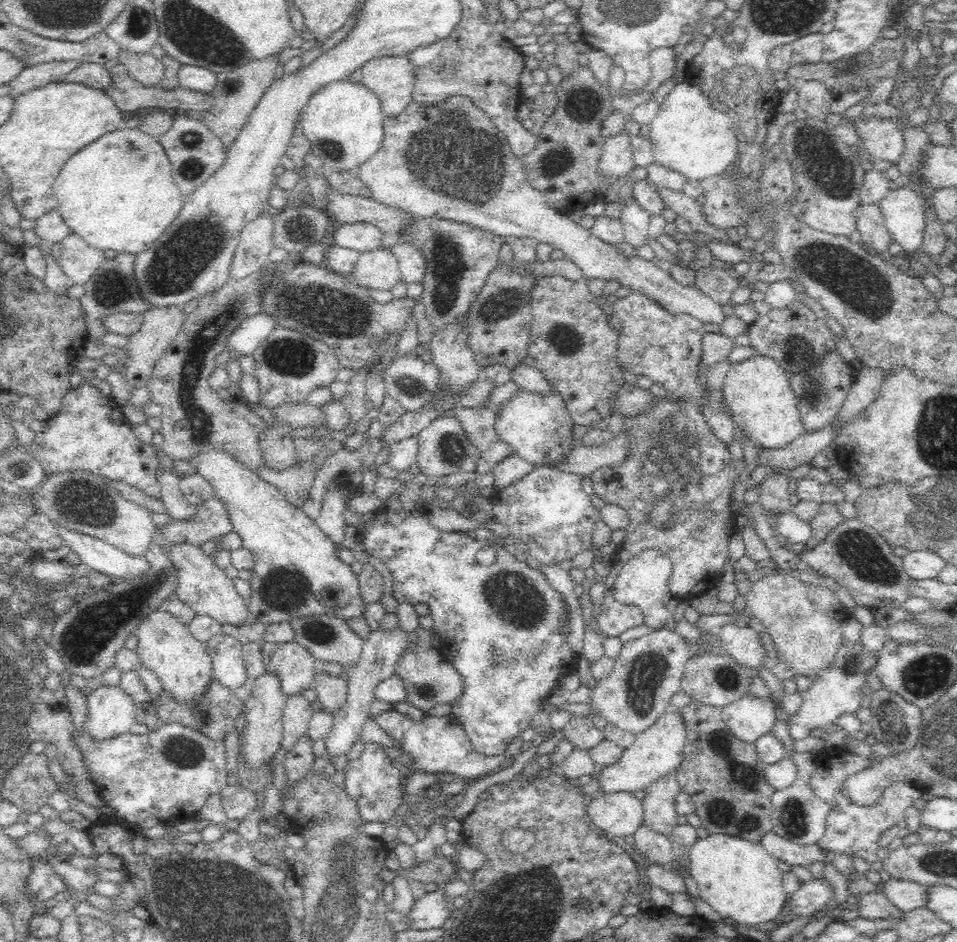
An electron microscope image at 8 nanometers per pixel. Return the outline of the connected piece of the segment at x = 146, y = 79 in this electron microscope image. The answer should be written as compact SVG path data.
M121 48L119 62L128 69L132 79L146 87L157 85L164 76L163 61L156 59L152 53L136 55Z

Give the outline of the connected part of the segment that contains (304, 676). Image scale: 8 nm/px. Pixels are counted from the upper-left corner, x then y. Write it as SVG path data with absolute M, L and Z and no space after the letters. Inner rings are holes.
M298 642L261 644L265 669L280 678L286 697L313 688L319 663L308 649Z

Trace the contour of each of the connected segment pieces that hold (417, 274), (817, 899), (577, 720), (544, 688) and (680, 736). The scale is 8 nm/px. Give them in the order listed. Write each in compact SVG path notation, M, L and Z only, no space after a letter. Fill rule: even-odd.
M403 241L389 250L398 260L402 283L421 283L426 274L426 259L422 257L422 253L412 243Z
M812 878L802 883L791 897L787 897L785 910L787 913L795 914L796 917L815 914L833 899L833 895L832 887L826 879Z
M571 716L564 728L564 740L568 740L573 745L574 750L592 750L594 746L598 746L599 742L605 740L602 731L598 730L586 716Z
M379 508L374 512L372 518L358 531L359 535L357 540L361 540L367 556L374 556L379 558L380 561L389 568L392 574L392 588L393 596L402 604L403 602L416 605L419 602L428 604L430 608L430 615L434 620L432 629L440 638L441 650L446 661L452 663L452 666L460 673L462 681L464 681L464 694L456 700L456 704L452 707L451 715L458 718L462 727L465 729L468 739L471 741L472 747L476 752L486 756L500 756L506 752L510 741L516 740L525 730L530 729L533 724L534 716L542 710L542 706L547 702L548 698L552 695L554 690L558 689L559 680L562 676L575 672L577 666L576 655L572 653L566 637L568 634L563 634L561 628L565 625L565 604L566 601L563 595L556 592L548 579L543 575L541 569L530 568L526 562L521 562L516 557L509 553L504 543L496 543L495 541L480 541L472 537L466 536L463 532L444 532L440 531L430 523L430 519L424 515L424 512L416 511L398 511L394 513L391 509ZM482 548L494 548L496 551L495 562L489 566L479 564L476 561L476 554Z
M676 708L669 709L667 714L658 718L653 726L636 735L634 744L624 751L622 758L616 764L603 768L599 777L600 793L633 793L636 790L645 790L662 776L668 776L670 772L678 772L684 760L686 736L688 736L688 731L686 731L682 713Z

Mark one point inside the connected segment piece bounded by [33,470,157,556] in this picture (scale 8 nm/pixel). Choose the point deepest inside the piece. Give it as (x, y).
(74, 499)

